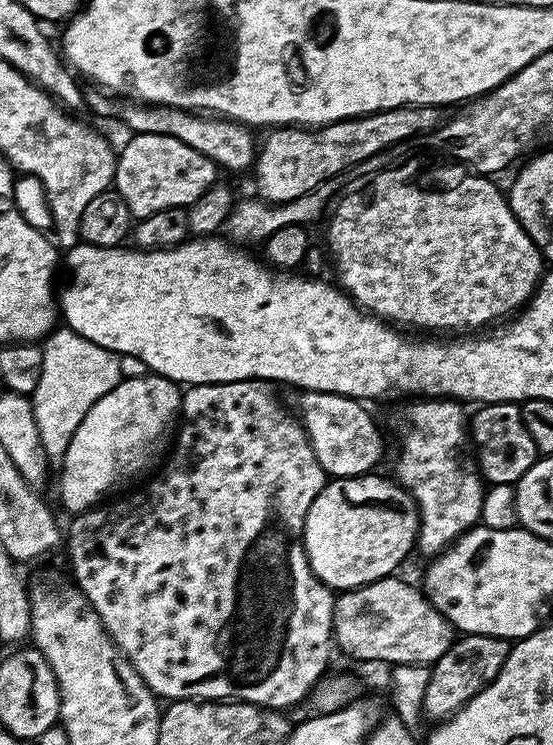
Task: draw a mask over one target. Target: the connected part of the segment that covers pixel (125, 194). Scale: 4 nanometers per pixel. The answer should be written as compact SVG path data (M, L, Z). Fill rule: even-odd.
M138 132L127 138L124 149L120 148L116 157L114 191L126 202L136 220L158 214L158 210L187 209L217 183L216 163L206 158L206 154L194 150L194 146L186 146L186 142L178 142L173 136L153 132Z

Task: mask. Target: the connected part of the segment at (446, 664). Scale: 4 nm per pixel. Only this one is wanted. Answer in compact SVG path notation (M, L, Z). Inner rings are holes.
M467 634L453 639L450 650L442 654L435 664L431 665L429 685L426 686L423 700L423 715L432 719L432 722L443 722L453 716L470 698L474 698L502 670L506 658L510 654L512 644L497 636L486 634Z

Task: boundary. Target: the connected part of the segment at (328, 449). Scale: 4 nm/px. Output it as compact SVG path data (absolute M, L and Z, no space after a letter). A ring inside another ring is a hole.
M301 391L297 396L300 397L296 400L295 411L322 470L332 478L369 475L384 456L385 433L382 428L380 433L375 418L364 409L367 407L350 396L333 392Z

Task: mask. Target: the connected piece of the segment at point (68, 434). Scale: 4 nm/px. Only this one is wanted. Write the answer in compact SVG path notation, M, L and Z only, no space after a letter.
M67 326L57 327L43 341L42 347L42 378L38 378L38 386L30 399L34 422L38 422L38 438L42 438L42 450L46 450L49 465L59 466L64 463L66 450L70 450L74 430L78 430L82 418L86 418L90 406L94 406L102 394L110 394L122 378L122 360L117 353L82 338Z

